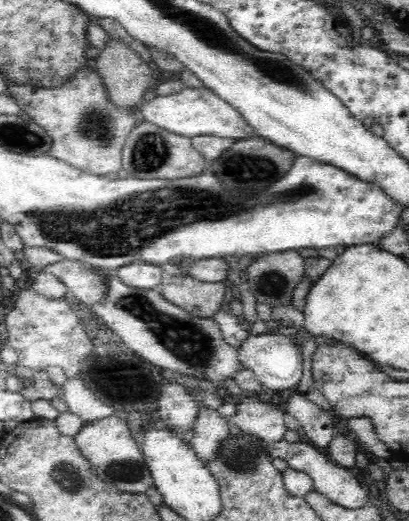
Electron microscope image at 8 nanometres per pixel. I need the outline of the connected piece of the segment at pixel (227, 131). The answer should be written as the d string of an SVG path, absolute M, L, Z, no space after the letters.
M206 86L198 89L185 87L182 92L156 96L152 101L143 102L138 110L143 120L187 138L216 136L237 141L256 137L254 128L241 116L241 113Z

